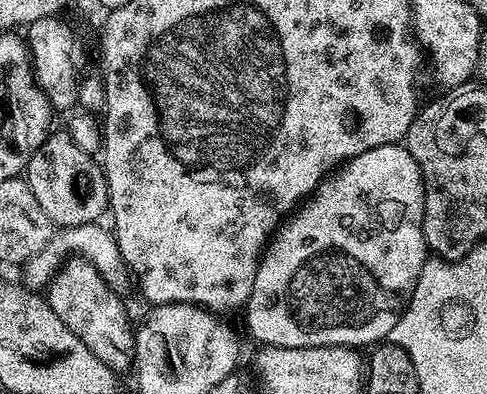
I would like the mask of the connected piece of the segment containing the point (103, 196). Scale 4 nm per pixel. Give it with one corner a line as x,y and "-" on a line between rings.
66,132
50,133
49,137
45,139
45,143
30,156
29,163
23,171
23,177
29,183
31,192
35,192
35,200
39,200
39,208
43,208
43,212
47,212
49,221
53,223
54,227
64,228
91,224
100,219
101,213
103,215
106,213
109,205
109,183
105,180
102,167
96,161
93,163
93,159
95,159
94,155
79,148

